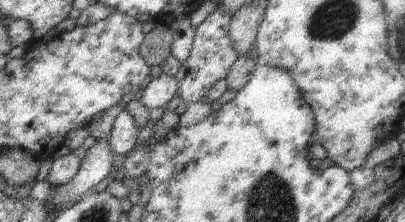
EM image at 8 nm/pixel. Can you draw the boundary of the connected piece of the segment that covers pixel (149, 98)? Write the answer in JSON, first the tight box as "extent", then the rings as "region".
{"extent":[140,72,178,109],"region":[[[155,72],[144,84],[140,101],[149,109],[161,108],[178,94],[178,79],[175,76]]]}

